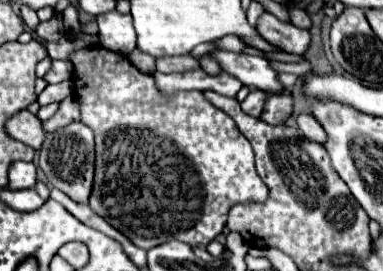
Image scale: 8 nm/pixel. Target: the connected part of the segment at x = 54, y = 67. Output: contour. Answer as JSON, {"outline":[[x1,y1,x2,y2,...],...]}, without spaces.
{"outline":[[53,61,49,73,47,73,43,79,45,79,47,83,61,83,61,81,71,79,71,73,73,73,71,61]]}

